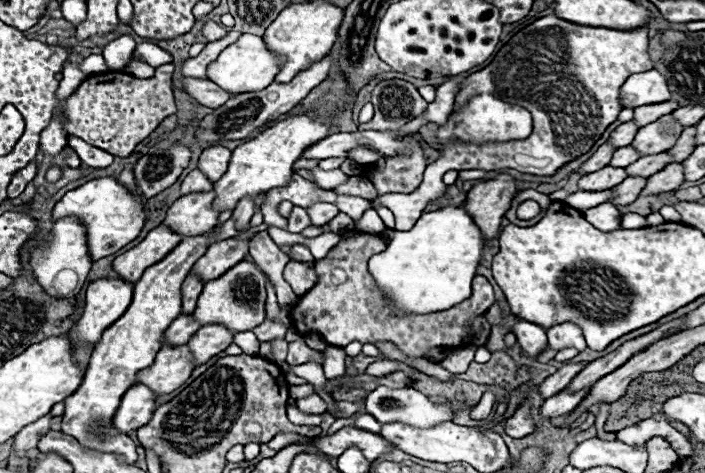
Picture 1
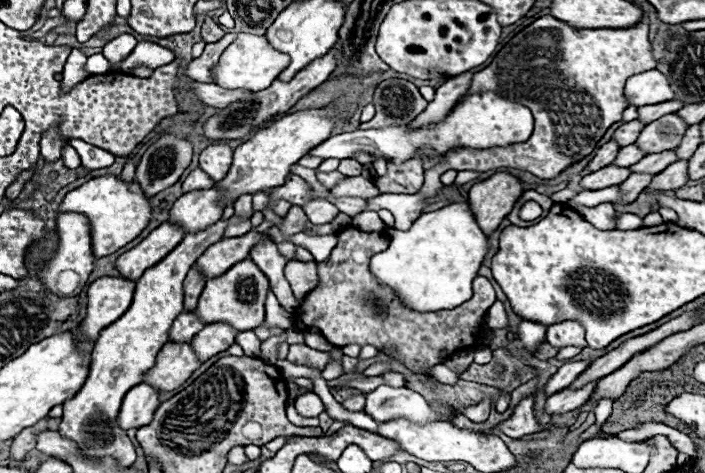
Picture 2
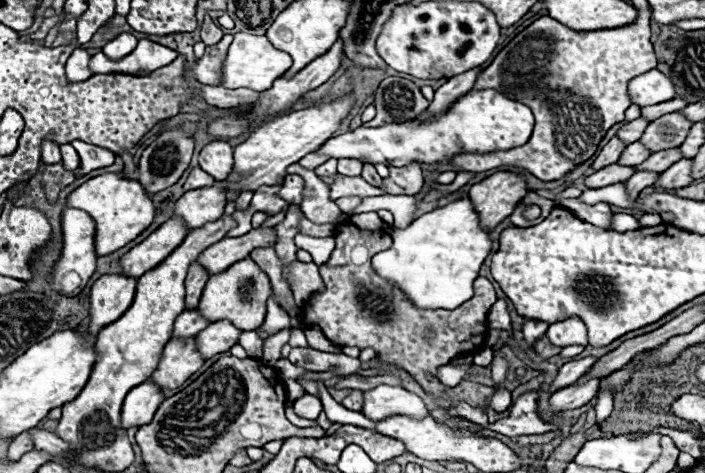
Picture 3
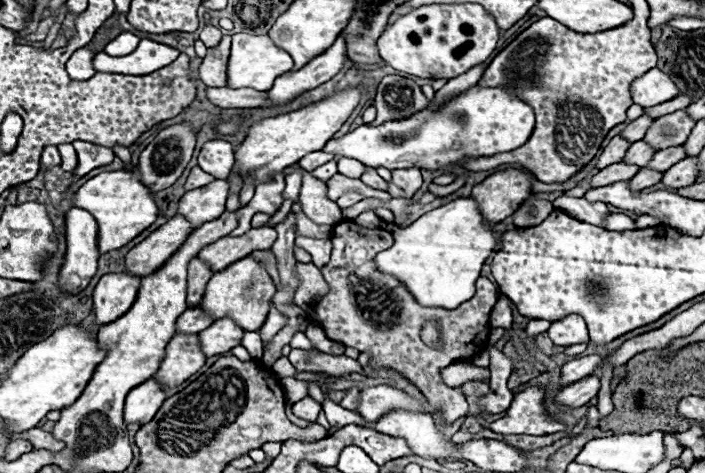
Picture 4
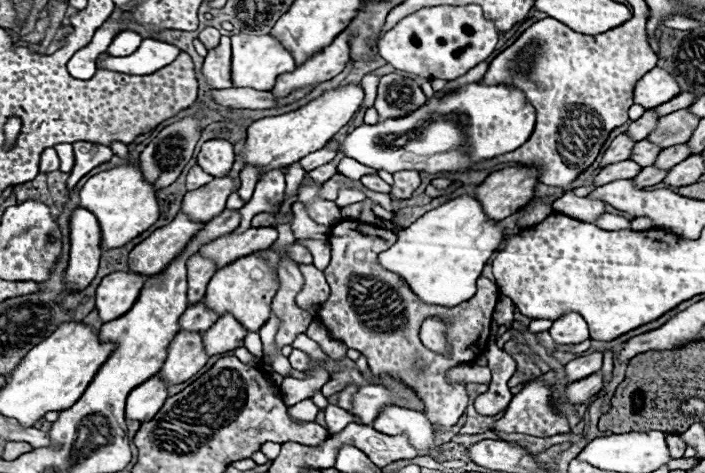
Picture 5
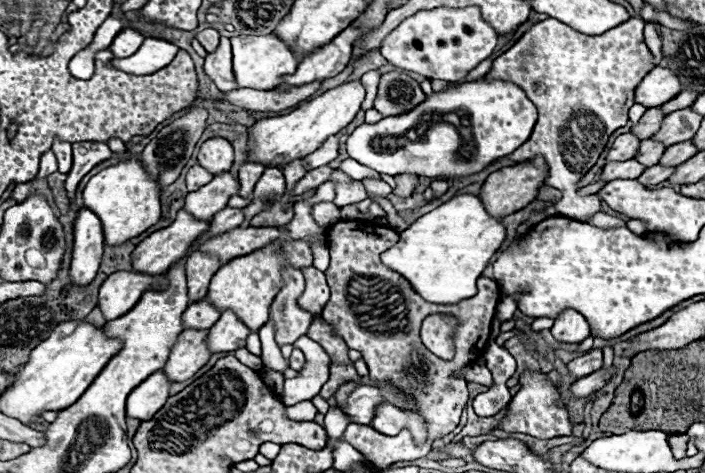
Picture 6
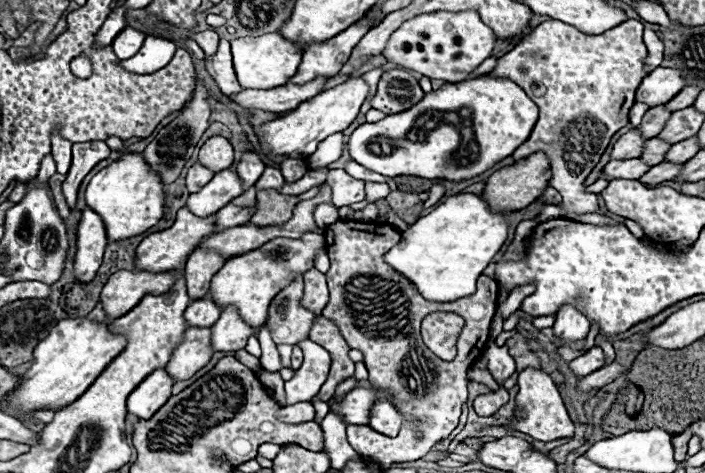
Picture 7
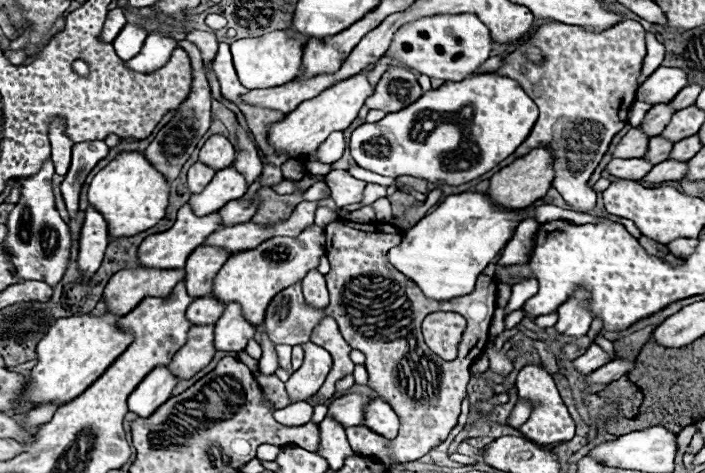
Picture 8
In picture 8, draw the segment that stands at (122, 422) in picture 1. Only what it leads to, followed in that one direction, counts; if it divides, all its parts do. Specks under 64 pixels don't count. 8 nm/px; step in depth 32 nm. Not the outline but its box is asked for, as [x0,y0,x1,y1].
[128,366,178,418]

